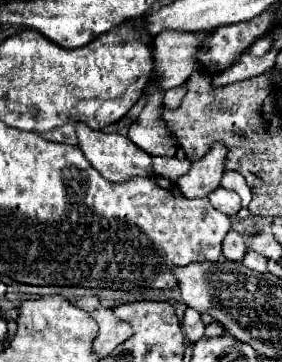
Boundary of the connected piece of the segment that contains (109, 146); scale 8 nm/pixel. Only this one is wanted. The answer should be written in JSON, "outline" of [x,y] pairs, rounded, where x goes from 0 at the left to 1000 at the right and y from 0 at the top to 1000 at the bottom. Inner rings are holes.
{"outline":[[[270,337],[277,403],[298,420],[305,442],[376,492],[376,497],[454,497],[468,486],[539,486],[539,442],[532,425],[496,414],[461,381],[433,370],[369,370],[362,359],[312,354],[305,337]]]}

